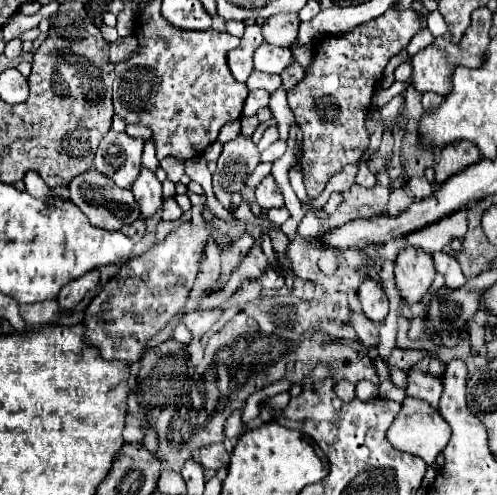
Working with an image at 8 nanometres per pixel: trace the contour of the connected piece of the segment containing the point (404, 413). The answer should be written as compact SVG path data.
M404 398L402 408L400 408L396 420L388 428L388 442L396 450L408 452L408 454L414 454L414 456L420 456L428 464L434 464L436 456L442 452L442 448L446 446L448 438L450 438L450 426L438 414L438 410L434 410L432 406L428 406L428 402L414 400L414 398Z

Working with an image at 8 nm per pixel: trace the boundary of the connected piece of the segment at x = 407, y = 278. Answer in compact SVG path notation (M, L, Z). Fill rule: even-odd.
M404 246L396 258L396 286L408 304L416 304L428 292L434 280L432 256L418 246Z

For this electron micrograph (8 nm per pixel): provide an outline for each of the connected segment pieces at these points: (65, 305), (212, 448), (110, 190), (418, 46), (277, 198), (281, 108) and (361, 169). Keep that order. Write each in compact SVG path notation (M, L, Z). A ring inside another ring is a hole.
M90 270L90 274L84 274L82 278L76 278L74 282L68 282L60 294L58 294L58 304L62 310L72 310L84 296L88 290L96 288L100 282L100 272L98 270Z
M210 444L200 450L200 464L206 470L226 470L230 462L230 454L226 452L224 444Z
M88 170L78 174L70 184L70 200L88 216L88 220L102 230L120 230L124 224L132 224L138 216L138 202L134 202L134 196L130 190L122 190L114 186L112 178L106 178L106 174L98 170Z
M422 28L412 40L410 40L410 44L408 44L408 54L410 56L414 56L418 50L422 50L424 46L430 46L434 42L434 36L432 36L432 32L428 30L428 28Z
M266 176L258 186L256 186L256 202L260 208L280 208L282 206L282 194L278 184L274 182L274 176Z
M280 86L280 88L272 94L268 106L270 106L274 118L278 120L280 138L286 140L286 138L288 138L288 126L294 122L294 114L292 114L292 110L290 110L288 104L286 104L286 90L284 90L284 86Z
M364 158L364 160L360 160L360 162L358 162L356 182L358 182L360 186L366 186L366 188L376 186L376 176L374 176L374 174L368 170L368 158Z

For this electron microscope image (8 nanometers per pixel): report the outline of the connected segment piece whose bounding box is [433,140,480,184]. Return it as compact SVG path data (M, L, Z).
M462 140L462 142L446 144L446 148L440 150L440 160L433 167L435 183L442 184L450 176L478 160L480 160L480 150L478 150L478 146L474 146L474 142Z

